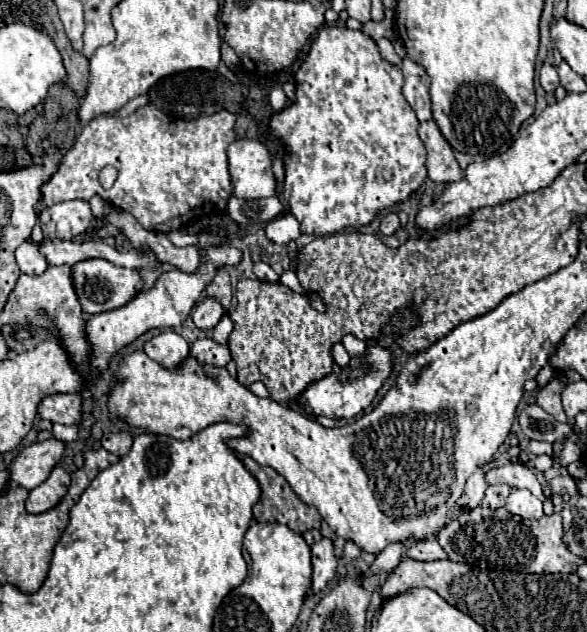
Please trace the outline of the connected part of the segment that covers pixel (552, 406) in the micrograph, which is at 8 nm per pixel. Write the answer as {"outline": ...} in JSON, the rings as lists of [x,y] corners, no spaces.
{"outline":[[[551,379],[537,395],[537,405],[543,407],[549,415],[553,415],[557,421],[561,423],[569,423],[569,417],[565,415],[563,407],[561,407],[561,391],[563,391],[565,383],[561,379]]]}

